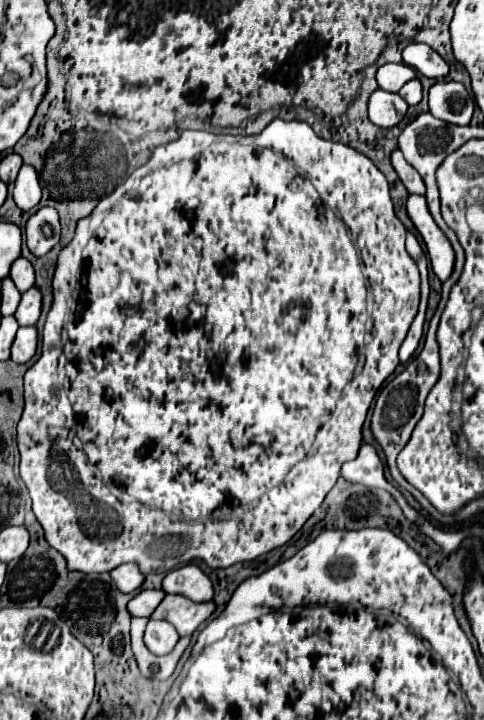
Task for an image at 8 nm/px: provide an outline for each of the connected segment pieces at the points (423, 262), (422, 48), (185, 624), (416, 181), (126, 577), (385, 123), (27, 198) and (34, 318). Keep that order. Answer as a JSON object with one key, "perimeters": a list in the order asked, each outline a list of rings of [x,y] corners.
{"perimeters":[[[[412,232],[406,234],[406,250],[418,262],[418,268],[420,268],[420,274],[422,274],[422,292],[430,292],[430,286],[428,286],[428,260],[422,252],[422,246],[420,246],[418,238]]],[[[410,42],[404,52],[404,62],[412,68],[416,68],[420,74],[428,76],[428,78],[436,78],[436,80],[442,80],[448,76],[450,72],[450,66],[446,64],[446,60],[434,50],[430,48],[428,44],[416,44],[416,42]]],[[[168,594],[158,610],[152,614],[154,620],[166,620],[170,624],[174,624],[174,628],[178,630],[180,636],[192,634],[204,620],[208,620],[208,616],[216,610],[216,604],[210,602],[192,602],[186,596],[178,596],[178,594]]],[[[400,150],[392,152],[392,166],[398,172],[400,180],[404,182],[404,186],[408,188],[410,194],[422,194],[422,196],[426,194],[426,186],[424,186],[422,176],[404,160],[404,156],[402,156]]],[[[128,562],[128,564],[122,564],[122,566],[114,568],[110,572],[110,576],[112,576],[112,582],[116,584],[116,588],[122,590],[122,592],[134,592],[144,582],[144,574],[140,572],[136,562]]],[[[376,90],[368,102],[368,116],[380,128],[392,128],[404,120],[408,104],[400,94]]],[[[22,166],[14,184],[14,202],[20,210],[32,210],[42,198],[38,174],[32,166]]],[[[30,288],[22,294],[22,302],[16,310],[16,320],[20,326],[36,326],[42,314],[42,294],[38,288]]]]}

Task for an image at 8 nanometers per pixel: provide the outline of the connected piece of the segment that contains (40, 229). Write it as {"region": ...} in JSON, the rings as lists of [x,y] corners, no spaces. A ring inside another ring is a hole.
{"region":[[[40,208],[26,224],[26,244],[34,256],[48,254],[60,240],[60,222],[54,208]]]}

